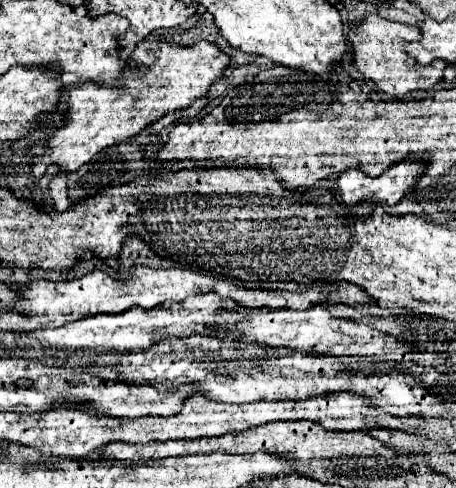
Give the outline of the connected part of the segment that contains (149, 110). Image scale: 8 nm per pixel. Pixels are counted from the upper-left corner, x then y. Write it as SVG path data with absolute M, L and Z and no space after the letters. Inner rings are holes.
M141 41L129 55L129 65L123 71L119 85L103 87L97 83L87 83L71 89L71 109L67 113L67 121L47 141L49 145L45 147L45 153L35 157L31 165L33 177L41 179L49 165L77 171L105 147L139 135L143 127L159 121L171 111L189 107L195 99L207 95L215 79L223 77L229 61L231 59L219 47L207 41L199 41L191 47L177 47L165 41ZM135 67L147 67L147 73L141 77Z

